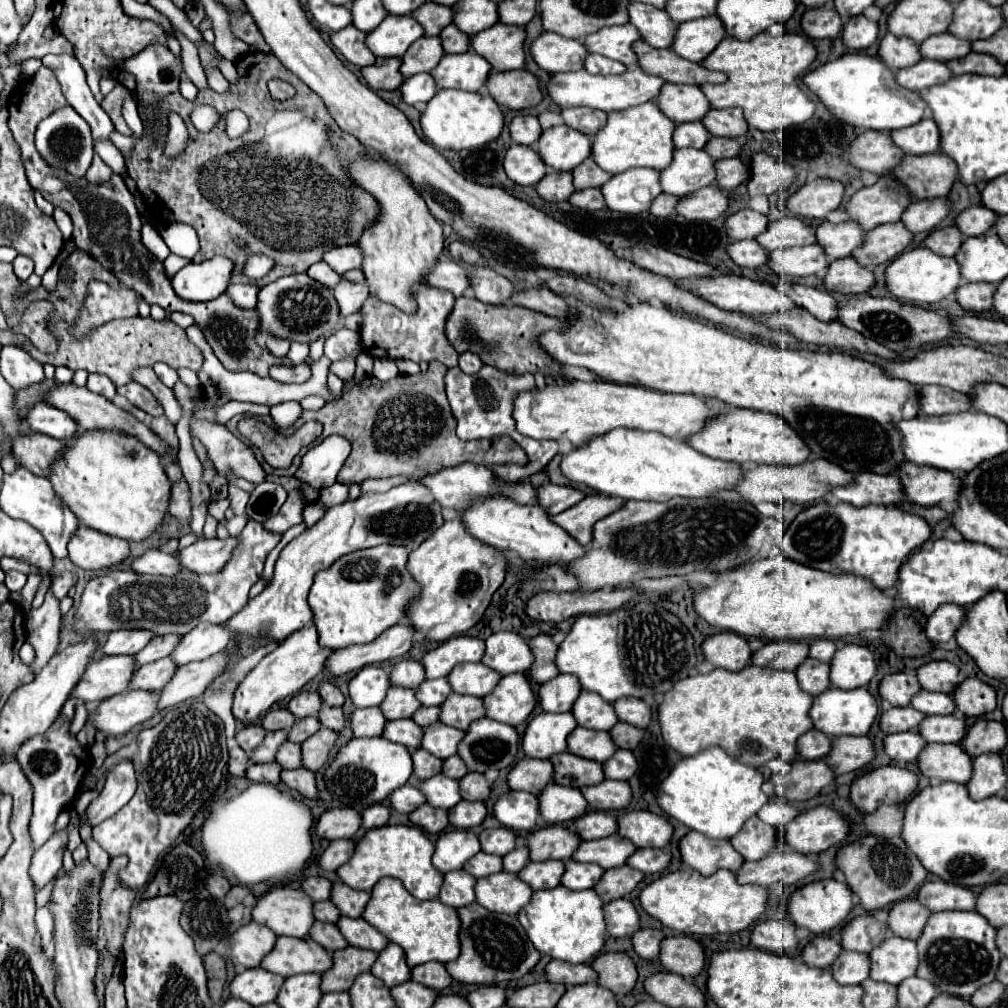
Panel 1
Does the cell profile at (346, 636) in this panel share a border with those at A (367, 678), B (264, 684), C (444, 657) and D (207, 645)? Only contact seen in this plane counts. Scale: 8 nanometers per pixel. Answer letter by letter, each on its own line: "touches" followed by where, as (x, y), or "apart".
A: apart
B: touches (318, 638)
C: apart
D: apart

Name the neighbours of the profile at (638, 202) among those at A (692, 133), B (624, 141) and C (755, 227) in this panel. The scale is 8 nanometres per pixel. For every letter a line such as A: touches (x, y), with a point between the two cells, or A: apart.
A: apart
B: touches (637, 167)
C: apart

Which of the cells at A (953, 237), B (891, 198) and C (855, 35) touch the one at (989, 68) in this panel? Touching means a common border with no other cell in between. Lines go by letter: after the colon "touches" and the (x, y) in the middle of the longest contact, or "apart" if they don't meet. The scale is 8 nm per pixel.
A: apart
B: apart
C: apart

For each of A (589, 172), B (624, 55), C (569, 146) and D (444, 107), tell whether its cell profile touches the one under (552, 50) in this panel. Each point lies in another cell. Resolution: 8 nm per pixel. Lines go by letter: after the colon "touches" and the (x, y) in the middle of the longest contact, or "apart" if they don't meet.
A: apart
B: touches (584, 48)
C: apart
D: apart

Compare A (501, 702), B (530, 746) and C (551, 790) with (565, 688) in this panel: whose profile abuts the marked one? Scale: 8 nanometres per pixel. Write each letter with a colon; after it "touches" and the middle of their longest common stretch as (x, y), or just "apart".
A: touches (535, 696)
B: touches (557, 712)
C: apart

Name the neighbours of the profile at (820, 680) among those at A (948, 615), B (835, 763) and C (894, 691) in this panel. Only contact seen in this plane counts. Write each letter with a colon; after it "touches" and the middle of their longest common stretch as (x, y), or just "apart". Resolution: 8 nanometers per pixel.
A: apart
B: apart
C: apart

